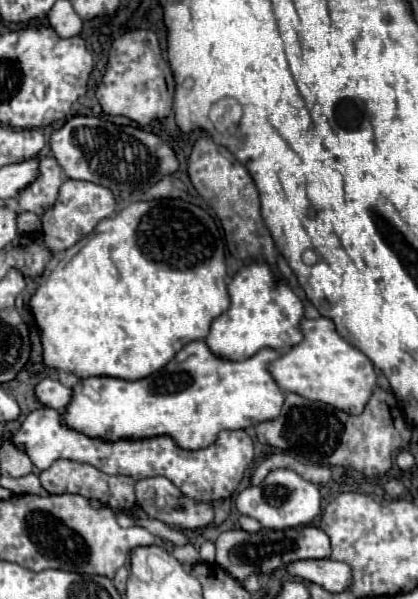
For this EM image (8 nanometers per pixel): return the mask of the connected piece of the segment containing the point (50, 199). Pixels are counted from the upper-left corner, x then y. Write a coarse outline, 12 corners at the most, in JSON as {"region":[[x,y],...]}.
{"region":[[37,156],[39,176],[19,192],[21,210],[41,216],[57,200],[63,174]]}

